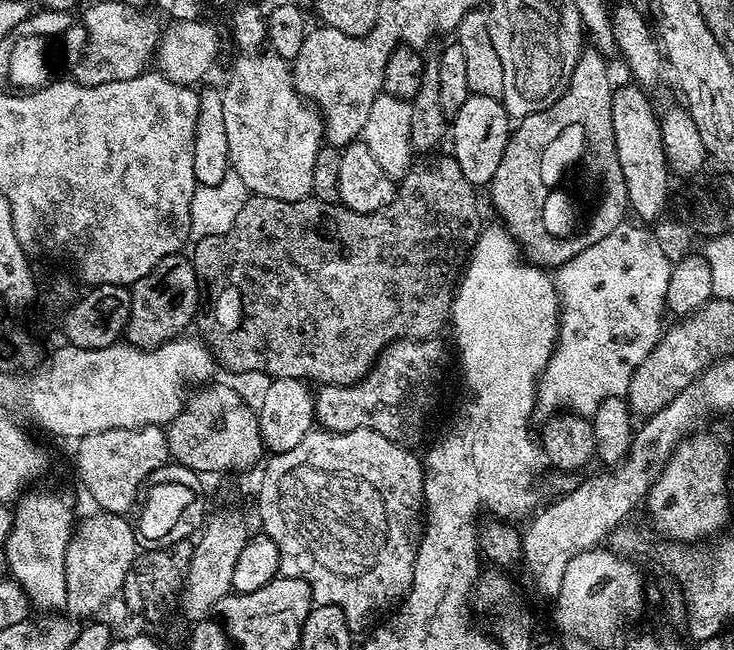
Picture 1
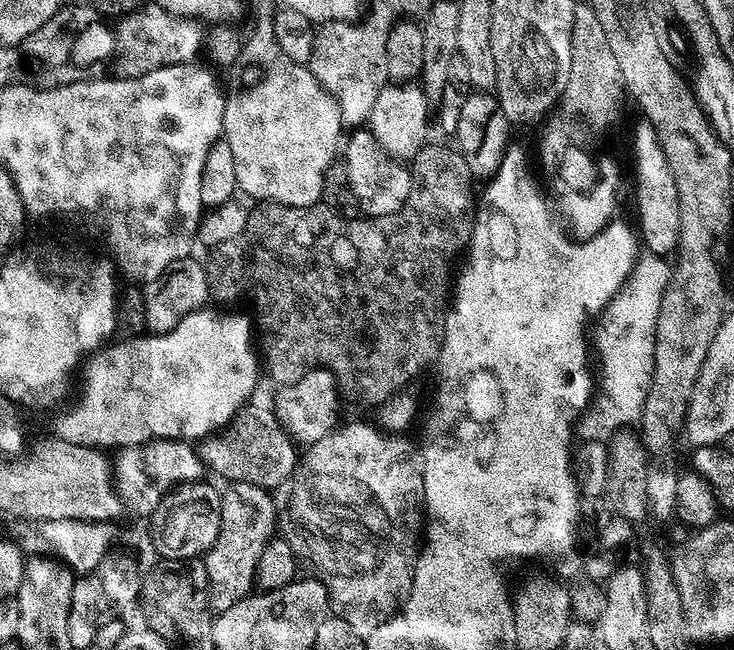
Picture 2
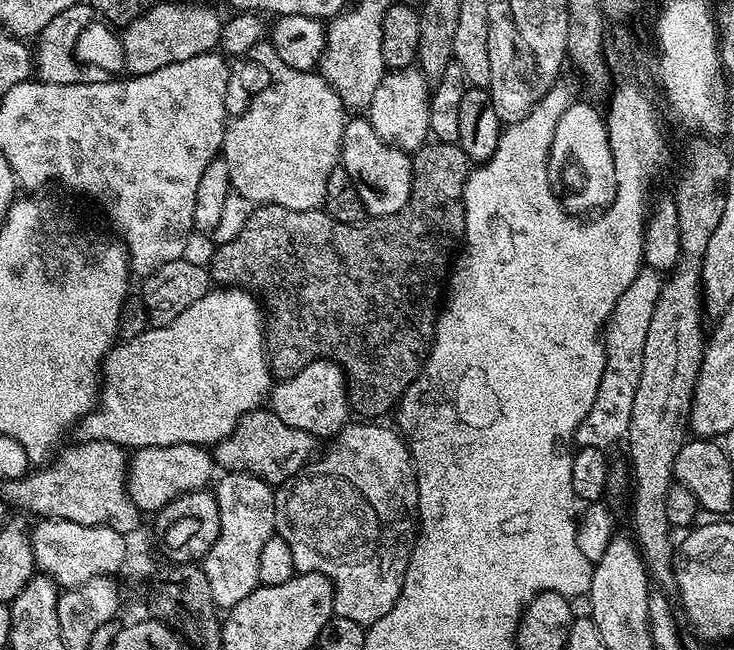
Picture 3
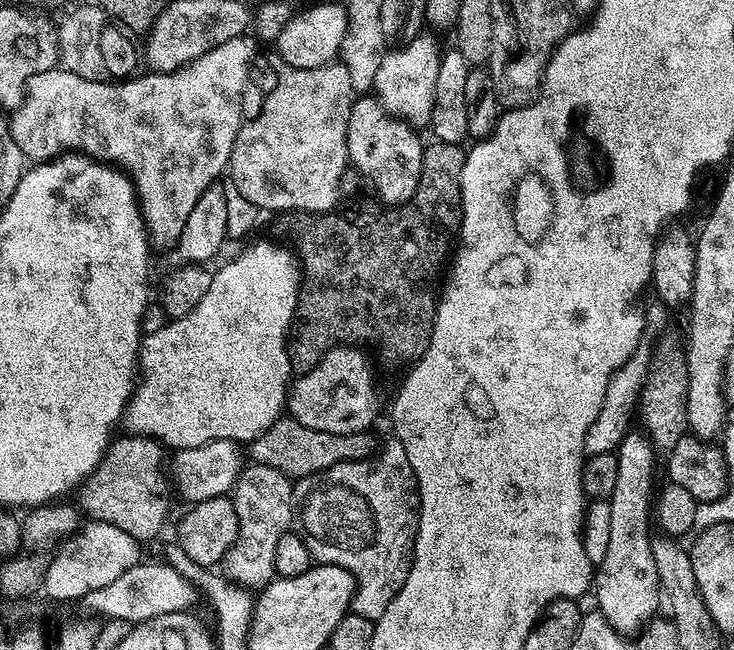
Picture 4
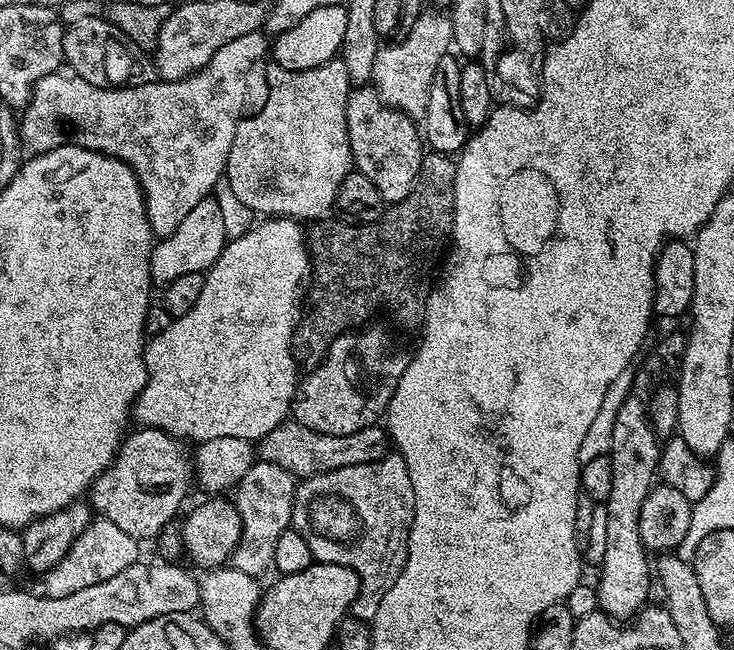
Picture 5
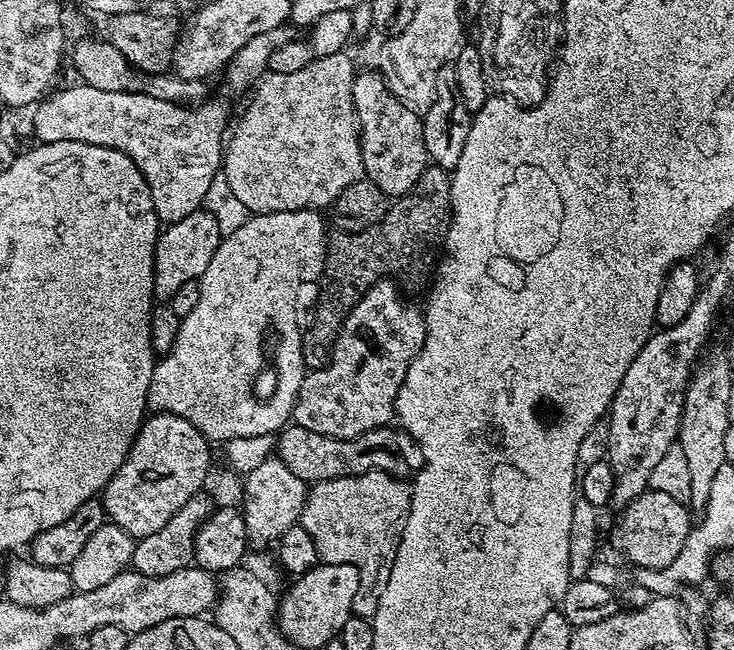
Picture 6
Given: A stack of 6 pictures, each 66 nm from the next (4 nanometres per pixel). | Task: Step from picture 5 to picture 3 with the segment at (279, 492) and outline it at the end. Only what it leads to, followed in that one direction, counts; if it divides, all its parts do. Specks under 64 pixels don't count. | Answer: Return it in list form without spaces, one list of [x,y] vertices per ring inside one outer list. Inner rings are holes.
[[[225,471],[223,475],[214,484],[220,514],[220,536],[207,554],[206,571],[210,594],[217,609],[231,610],[260,584],[262,546],[266,546],[278,528],[278,496],[272,493],[275,492],[273,485],[249,472]]]

